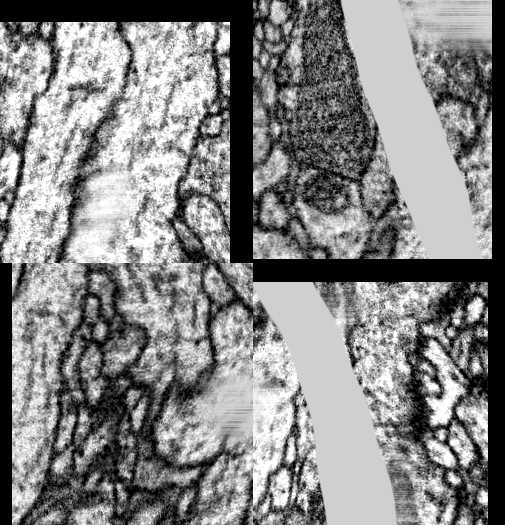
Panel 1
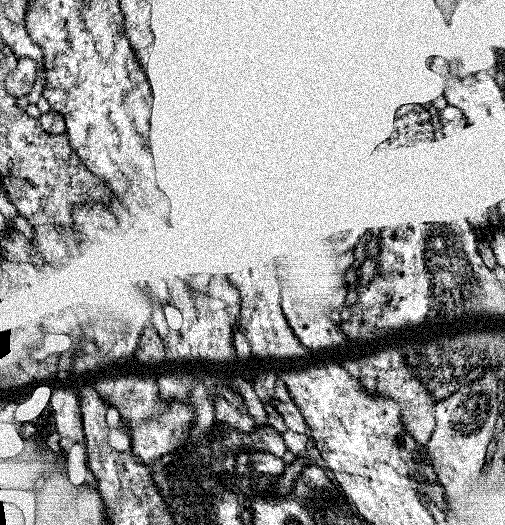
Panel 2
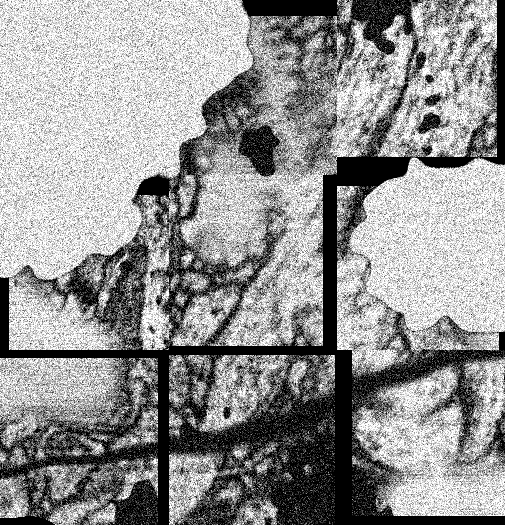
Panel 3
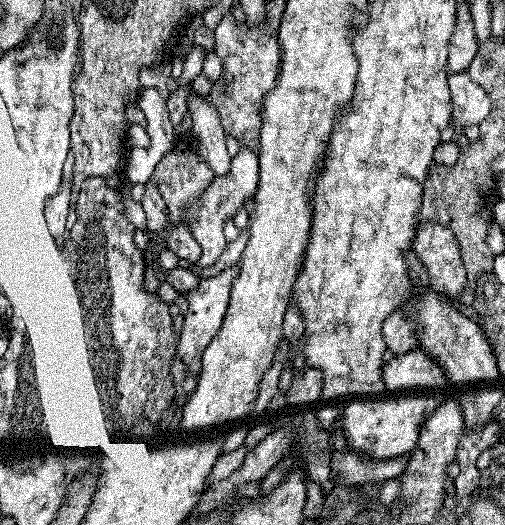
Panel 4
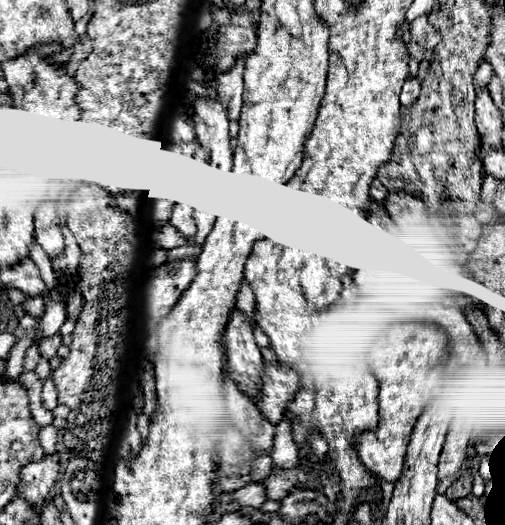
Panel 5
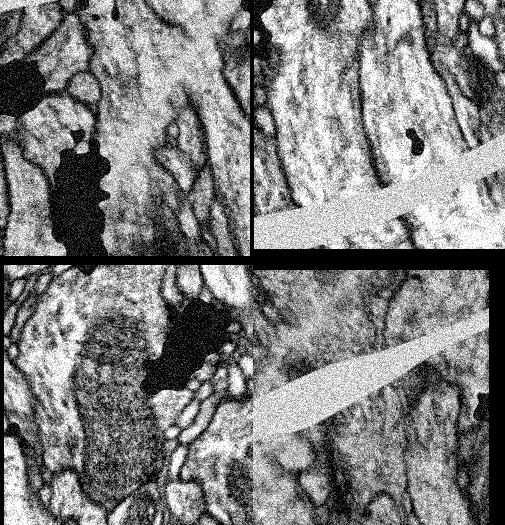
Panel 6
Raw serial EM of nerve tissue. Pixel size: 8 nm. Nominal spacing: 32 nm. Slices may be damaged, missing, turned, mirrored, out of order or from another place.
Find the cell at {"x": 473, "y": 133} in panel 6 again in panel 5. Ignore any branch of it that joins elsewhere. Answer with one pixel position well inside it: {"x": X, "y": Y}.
{"x": 230, "y": 85}

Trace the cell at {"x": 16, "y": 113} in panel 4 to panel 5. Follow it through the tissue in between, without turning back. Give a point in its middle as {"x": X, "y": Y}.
{"x": 41, "y": 87}

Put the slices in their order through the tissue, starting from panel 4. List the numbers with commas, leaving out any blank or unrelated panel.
4, 1, 3, 2, 5, 6

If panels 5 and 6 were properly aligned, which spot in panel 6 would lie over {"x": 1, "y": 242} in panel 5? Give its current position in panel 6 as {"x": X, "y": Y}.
{"x": 233, "y": 287}

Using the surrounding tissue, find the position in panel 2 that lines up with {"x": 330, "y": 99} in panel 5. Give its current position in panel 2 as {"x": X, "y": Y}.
{"x": 134, "y": 76}

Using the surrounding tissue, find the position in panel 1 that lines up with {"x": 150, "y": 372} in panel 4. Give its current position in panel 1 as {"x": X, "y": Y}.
{"x": 447, "y": 51}

